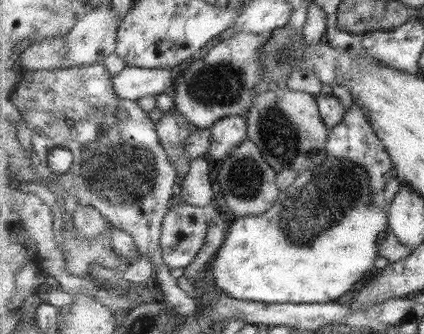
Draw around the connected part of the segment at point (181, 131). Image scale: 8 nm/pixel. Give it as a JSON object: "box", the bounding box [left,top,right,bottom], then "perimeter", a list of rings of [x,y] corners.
{"box":[157,108,190,179],"perimeter":[[[174,108],[172,111],[164,114],[164,117],[157,122],[158,135],[161,139],[161,144],[165,147],[168,153],[170,162],[174,164],[178,173],[182,173],[180,179],[186,179],[190,172],[190,159],[186,157],[186,140],[190,137],[190,120],[186,118],[180,111]]]}

